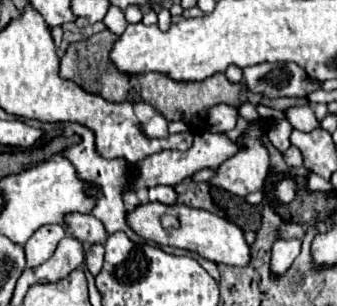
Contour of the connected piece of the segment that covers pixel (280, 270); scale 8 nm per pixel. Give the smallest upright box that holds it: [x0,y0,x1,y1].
[271,239,301,277]

